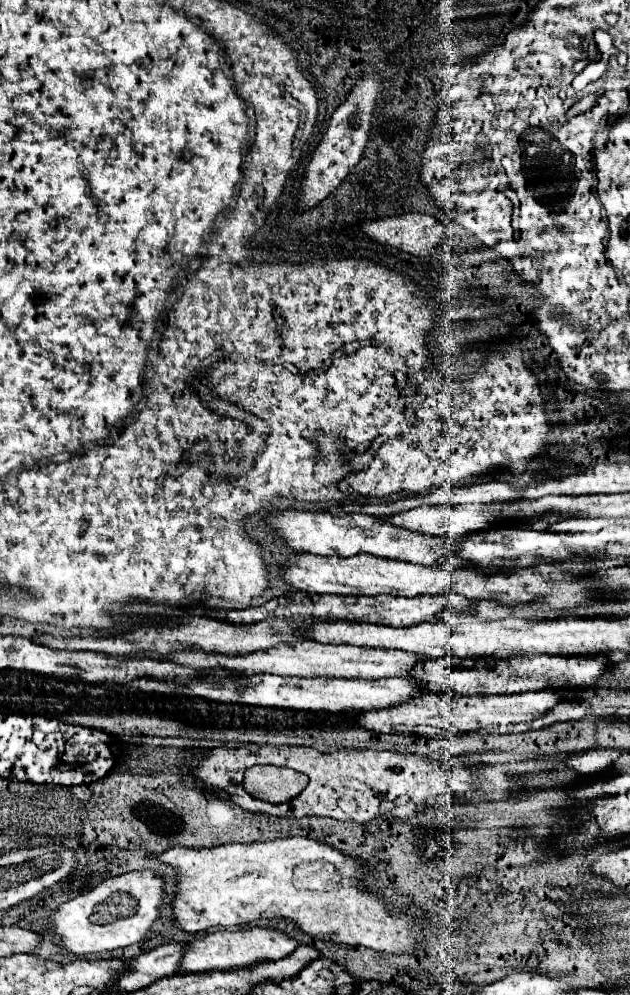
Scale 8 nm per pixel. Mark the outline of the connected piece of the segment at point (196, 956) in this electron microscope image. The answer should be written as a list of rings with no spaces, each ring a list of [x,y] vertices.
[[[251,926],[241,930],[219,930],[213,934],[207,934],[201,940],[195,940],[189,944],[181,968],[185,974],[189,972],[205,972],[205,970],[231,970],[241,966],[251,966],[261,960],[279,960],[291,954],[299,942],[289,936],[285,930],[271,928],[271,926]]]

